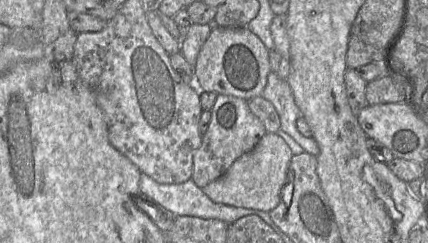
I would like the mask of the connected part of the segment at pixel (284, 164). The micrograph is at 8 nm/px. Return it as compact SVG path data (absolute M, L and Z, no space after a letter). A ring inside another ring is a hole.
M262 96L253 97L247 103L251 112L263 123L266 134L254 149L234 161L225 174L201 190L215 203L270 212L280 202L280 191L286 182L293 154L286 142L276 134L280 129L280 118L272 103Z

